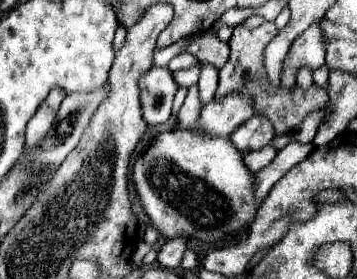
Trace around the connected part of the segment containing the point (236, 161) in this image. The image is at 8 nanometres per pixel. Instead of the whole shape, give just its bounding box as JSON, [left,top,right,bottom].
[132,129,258,243]

